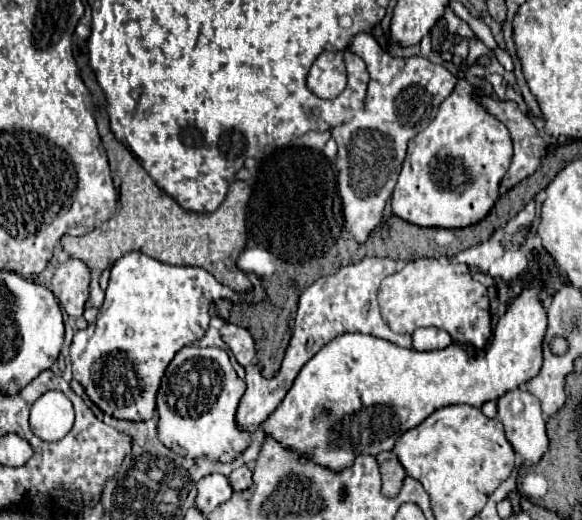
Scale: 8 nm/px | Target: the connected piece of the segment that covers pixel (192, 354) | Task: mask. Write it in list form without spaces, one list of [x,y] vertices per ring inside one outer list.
[[[187,345],[183,347],[175,359],[169,363],[165,377],[161,381],[159,393],[157,393],[157,413],[159,413],[159,439],[165,447],[173,449],[175,453],[183,457],[201,457],[207,455],[213,461],[231,463],[235,457],[239,457],[245,447],[249,445],[249,435],[241,433],[235,425],[235,411],[239,405],[239,399],[243,395],[245,383],[237,377],[235,369],[231,367],[229,355],[223,349],[217,347],[195,347]]]

